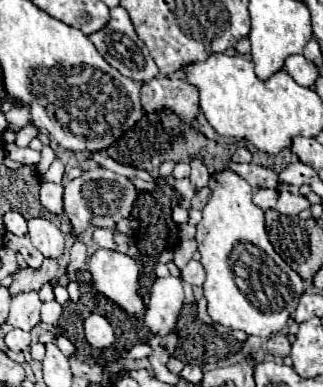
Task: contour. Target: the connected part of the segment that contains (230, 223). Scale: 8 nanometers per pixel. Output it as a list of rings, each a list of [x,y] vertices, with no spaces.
[[[221,170],[209,176],[211,196],[203,206],[203,220],[197,224],[195,242],[201,254],[201,264],[207,272],[203,290],[207,300],[209,316],[231,330],[243,330],[249,336],[271,336],[285,328],[291,318],[299,296],[305,290],[305,282],[301,276],[285,264],[285,260],[273,250],[263,222],[263,210],[253,202],[253,188],[237,176],[233,170]]]

